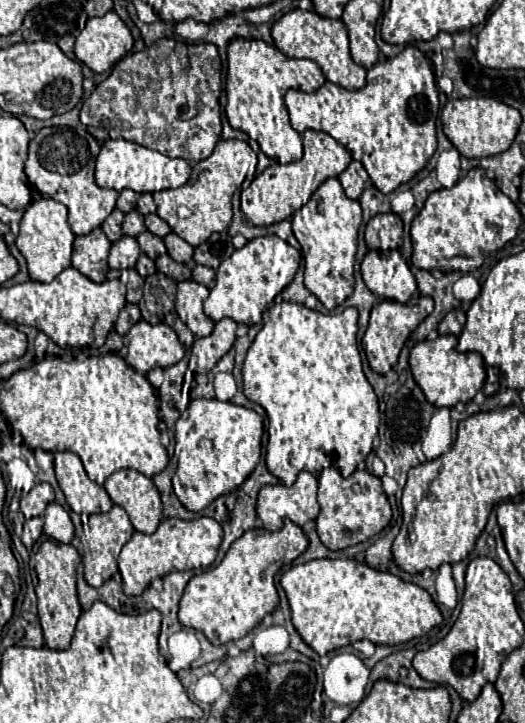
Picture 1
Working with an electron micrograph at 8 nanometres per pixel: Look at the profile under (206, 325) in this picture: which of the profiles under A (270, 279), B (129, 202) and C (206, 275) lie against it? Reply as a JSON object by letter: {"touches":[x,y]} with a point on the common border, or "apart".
{"A":{"touches":[203,310]},"B":"apart","C":{"touches":[200,283]}}

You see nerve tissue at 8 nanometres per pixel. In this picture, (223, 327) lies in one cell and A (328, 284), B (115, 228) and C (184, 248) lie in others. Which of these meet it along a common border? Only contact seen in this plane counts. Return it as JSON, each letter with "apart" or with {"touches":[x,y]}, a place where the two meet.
{"A":"apart","B":"apart","C":"apart"}

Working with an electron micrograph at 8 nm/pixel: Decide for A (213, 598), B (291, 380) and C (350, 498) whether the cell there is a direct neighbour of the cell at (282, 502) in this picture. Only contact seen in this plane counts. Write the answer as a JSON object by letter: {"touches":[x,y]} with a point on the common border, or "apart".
{"A":{"touches":[281,526]},"B":{"touches":[297,476]},"C":{"touches":[317,498]}}

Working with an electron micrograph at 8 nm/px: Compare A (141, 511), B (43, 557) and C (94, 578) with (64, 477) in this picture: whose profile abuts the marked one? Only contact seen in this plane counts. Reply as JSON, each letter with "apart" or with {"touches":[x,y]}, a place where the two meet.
{"A":{"touches":[107,494]},"B":"apart","C":{"touches":[99,512]}}

